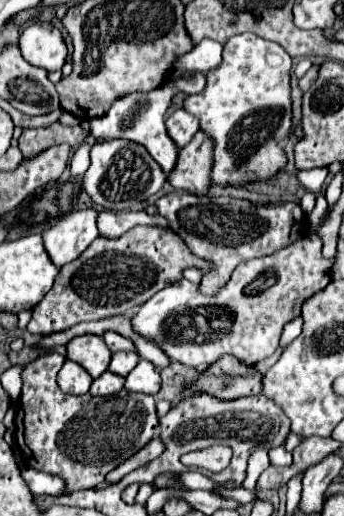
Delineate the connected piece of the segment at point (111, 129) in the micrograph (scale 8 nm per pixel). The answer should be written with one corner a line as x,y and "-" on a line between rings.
169,83
165,87
157,87
155,91
149,91
149,93
135,93
135,95
127,95
119,101
113,103
113,107
109,109
107,115
99,117
99,119
89,119
89,129
91,129
91,135
95,139
99,137
107,137
107,139
129,139
129,141
135,141
135,143
141,143
147,147
147,151
151,153
151,157
161,165
163,173
169,175
171,169
175,167
177,163
177,155
179,155
179,149
177,145
171,141
171,137
167,135
167,129
165,129
165,111
169,109
171,105
171,97
177,93
177,87
175,83

